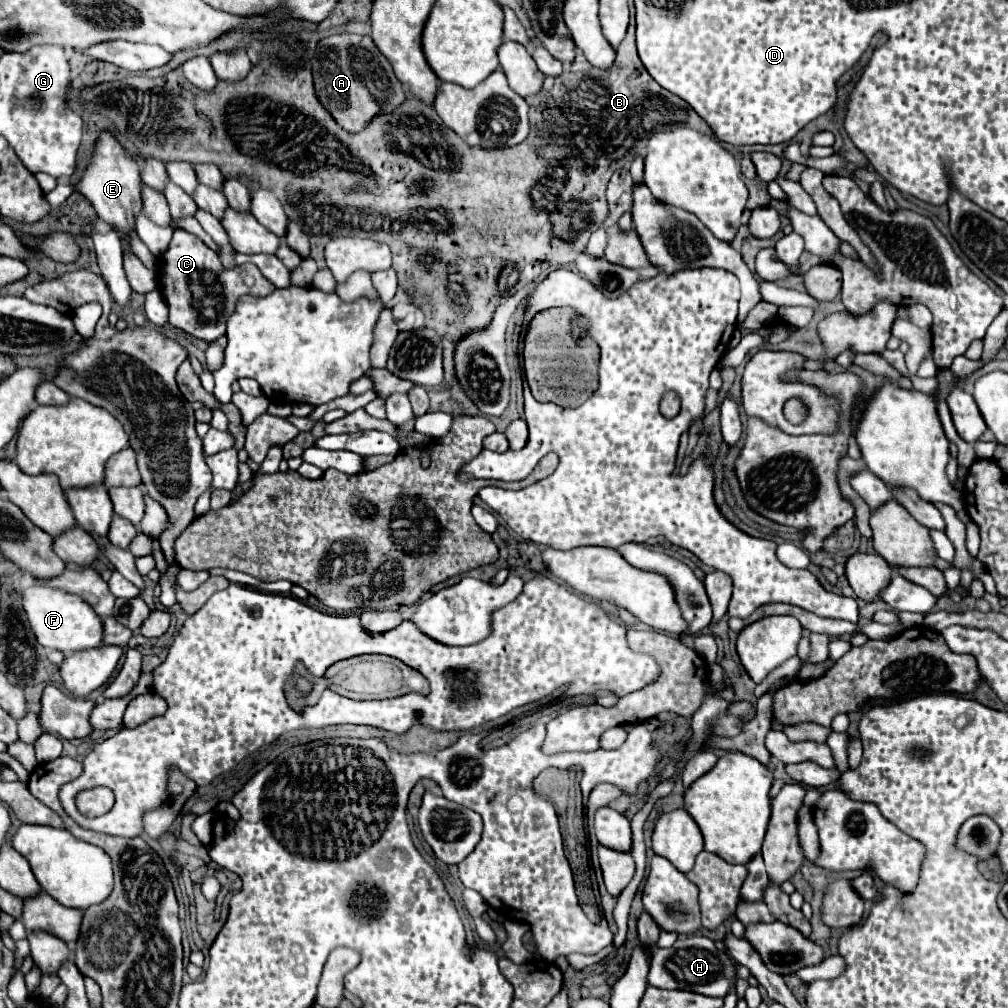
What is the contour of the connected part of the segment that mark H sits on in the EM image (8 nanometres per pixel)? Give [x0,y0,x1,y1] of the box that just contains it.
[648,936,736,998]

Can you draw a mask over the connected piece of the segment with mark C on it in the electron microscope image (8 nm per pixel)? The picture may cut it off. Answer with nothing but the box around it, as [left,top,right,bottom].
[158,230,276,342]

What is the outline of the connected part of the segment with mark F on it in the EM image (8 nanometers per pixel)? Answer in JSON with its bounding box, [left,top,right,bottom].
[22,584,104,654]

